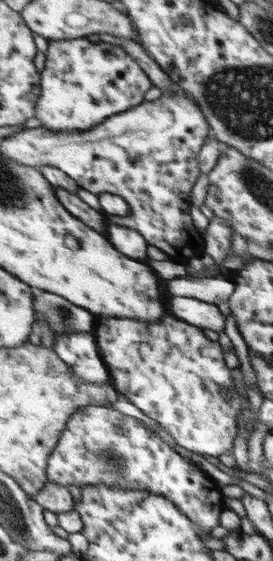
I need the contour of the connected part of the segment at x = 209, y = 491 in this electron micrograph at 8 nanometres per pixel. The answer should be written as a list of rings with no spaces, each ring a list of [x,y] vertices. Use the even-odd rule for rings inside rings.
[[[84,406],[71,417],[67,429],[63,431],[59,445],[55,447],[48,464],[48,479],[62,485],[84,485],[123,487],[127,490],[148,490],[154,495],[162,495],[178,506],[197,526],[203,530],[214,529],[220,525],[220,515],[227,509],[224,493],[196,465],[186,460],[173,447],[162,441],[158,434],[144,426],[144,422],[116,409],[106,406]]]

